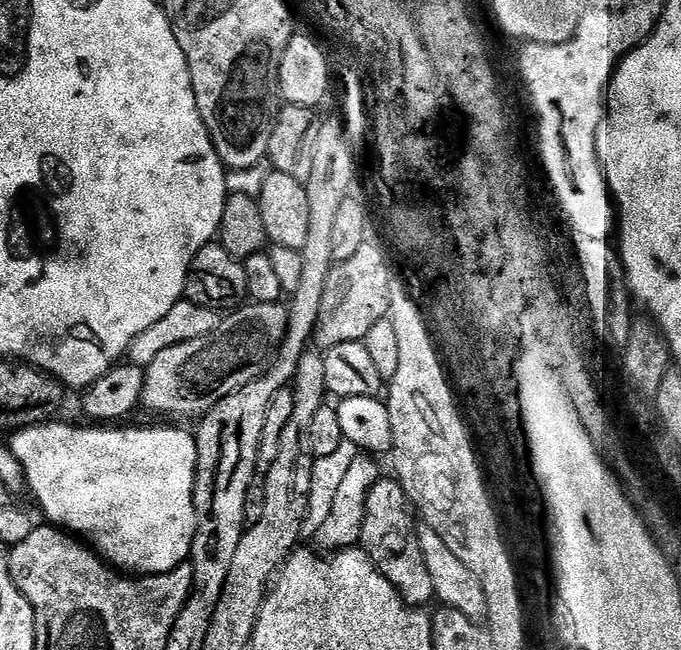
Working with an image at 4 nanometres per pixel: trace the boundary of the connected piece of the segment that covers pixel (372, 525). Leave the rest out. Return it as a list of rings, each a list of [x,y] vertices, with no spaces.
[[[381,478],[366,494],[366,510],[360,527],[359,547],[363,548],[374,566],[384,575],[386,582],[412,608],[423,609],[424,604],[433,603],[436,591],[430,582],[430,570],[426,570],[426,558],[422,558],[422,546],[418,542],[417,517],[408,503],[399,480]]]

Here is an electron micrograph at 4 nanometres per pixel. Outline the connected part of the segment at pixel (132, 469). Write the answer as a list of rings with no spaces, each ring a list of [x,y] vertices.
[[[49,422],[47,424],[35,424],[29,428],[17,428],[11,433],[10,449],[14,454],[14,458],[22,466],[24,471],[24,483],[27,491],[32,491],[32,496],[36,499],[38,507],[44,511],[44,516],[49,525],[55,526],[61,530],[67,530],[69,533],[75,534],[77,537],[83,538],[109,565],[115,566],[117,569],[123,570],[128,574],[147,574],[156,576],[159,572],[169,572],[174,570],[178,565],[185,563],[192,555],[192,539],[196,533],[196,505],[194,503],[194,489],[196,487],[196,463],[198,462],[198,450],[196,449],[196,438],[191,431],[183,432],[180,428],[120,428],[124,426],[88,426],[92,428],[75,428],[72,424],[56,424],[60,422]]]

